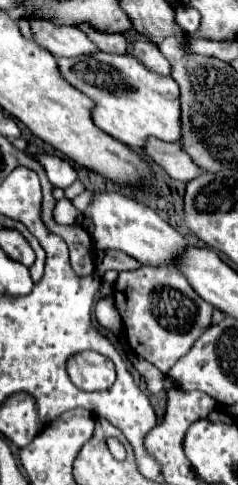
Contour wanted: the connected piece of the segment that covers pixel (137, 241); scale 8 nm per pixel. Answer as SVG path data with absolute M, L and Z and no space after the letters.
M93 190L93 198L89 208L83 214L93 222L93 242L99 250L121 250L133 256L141 264L151 266L171 266L175 256L187 248L187 240L171 228L159 214L155 214L145 204L127 198L119 192L97 192Z

